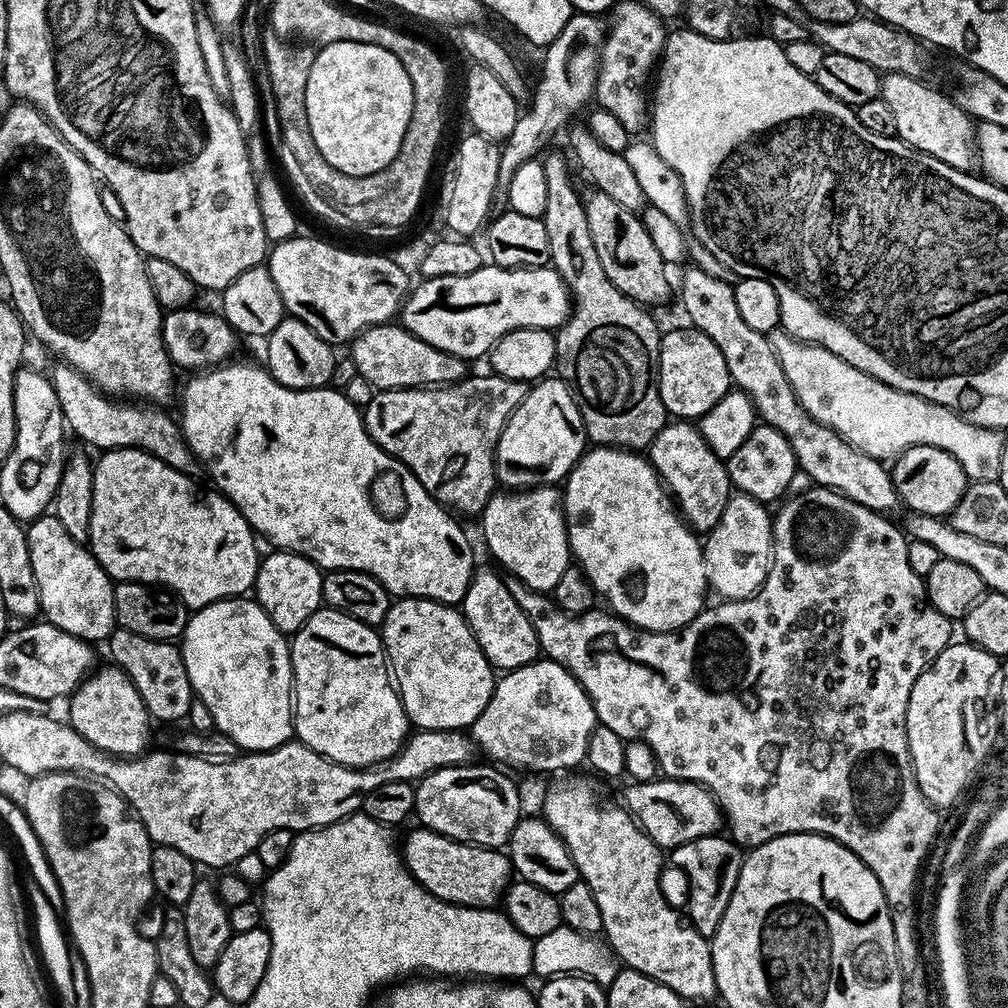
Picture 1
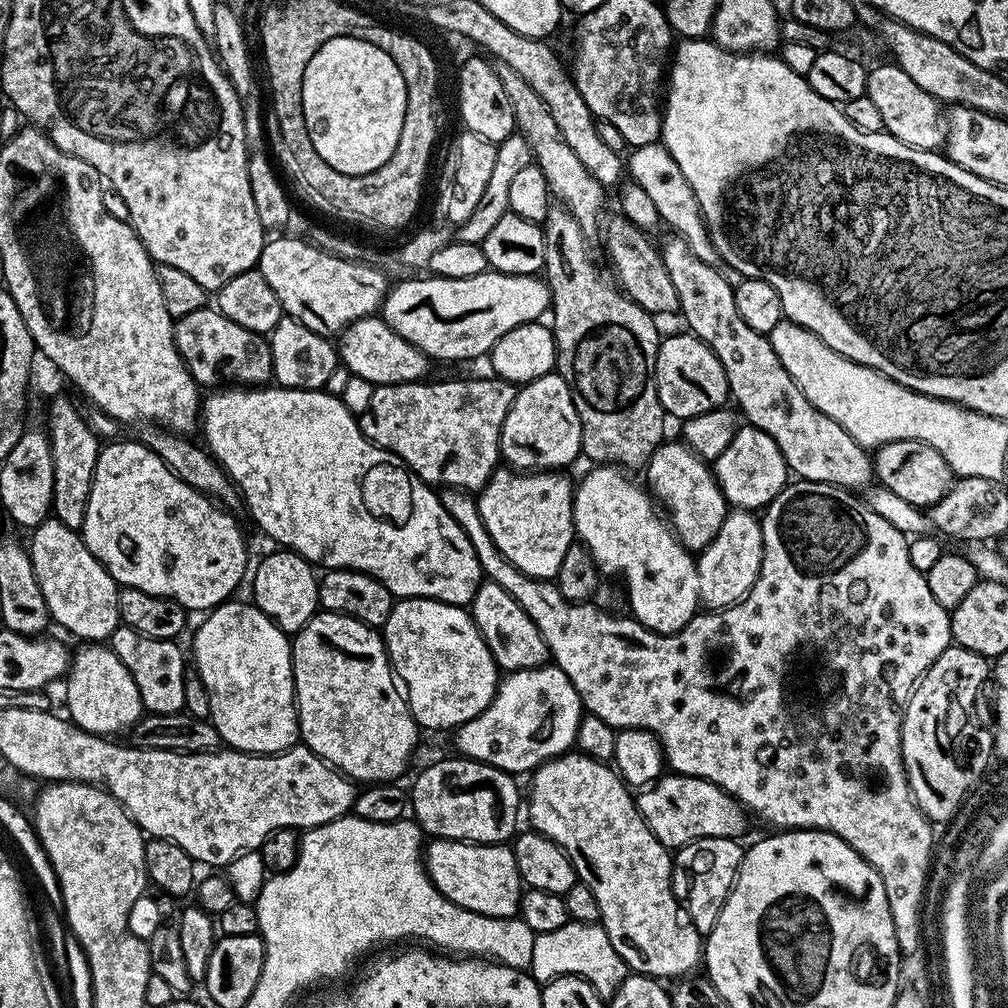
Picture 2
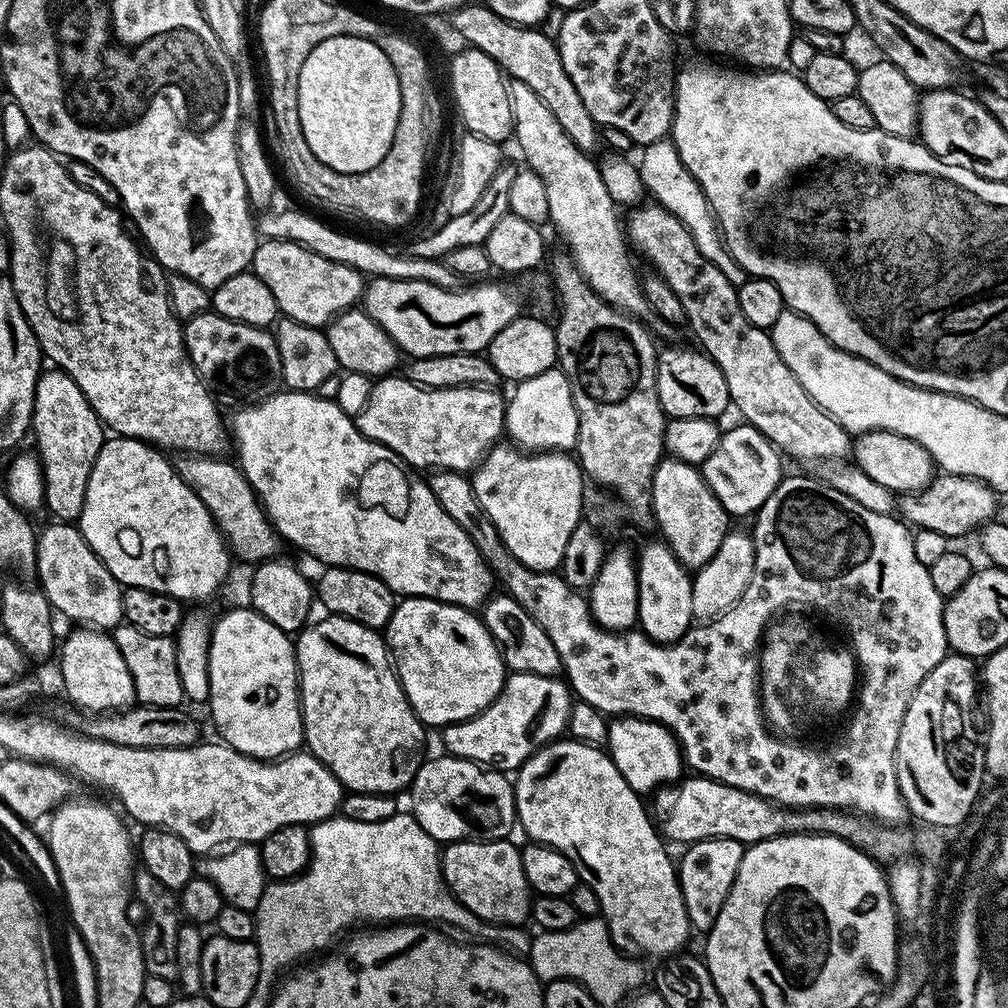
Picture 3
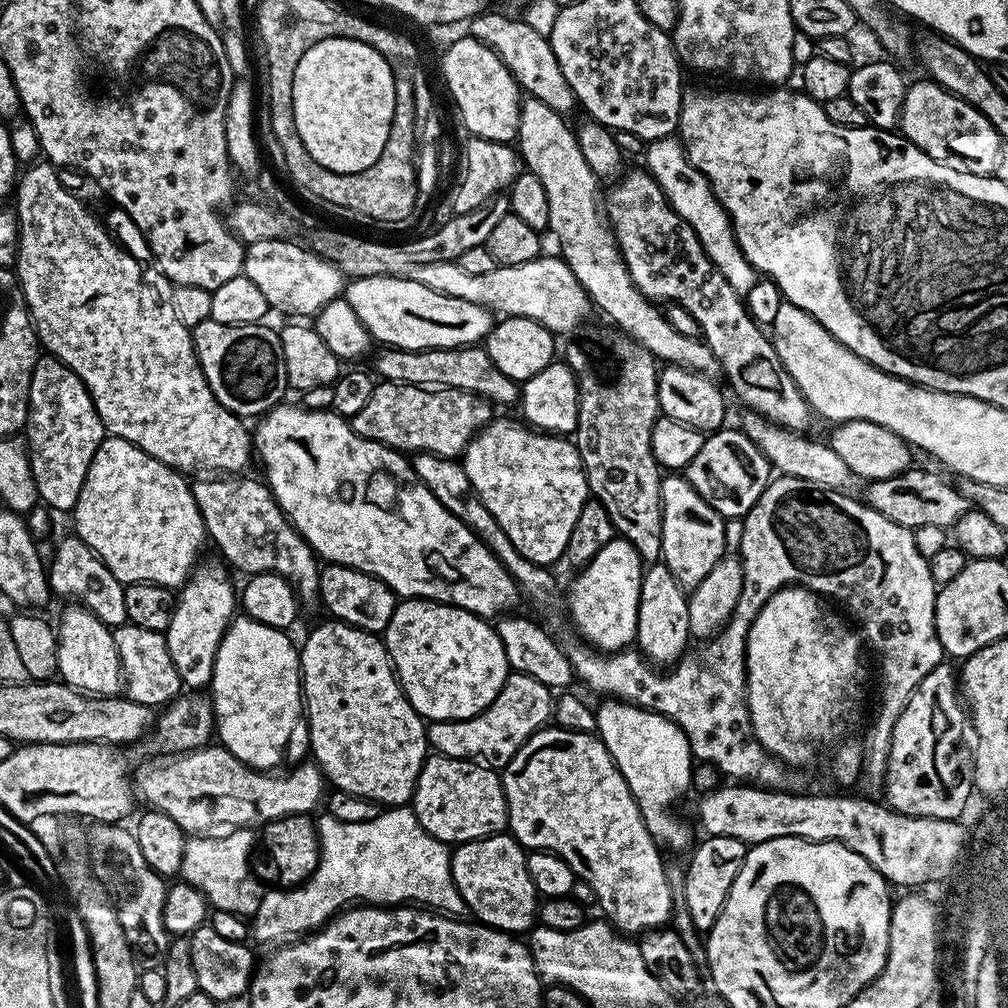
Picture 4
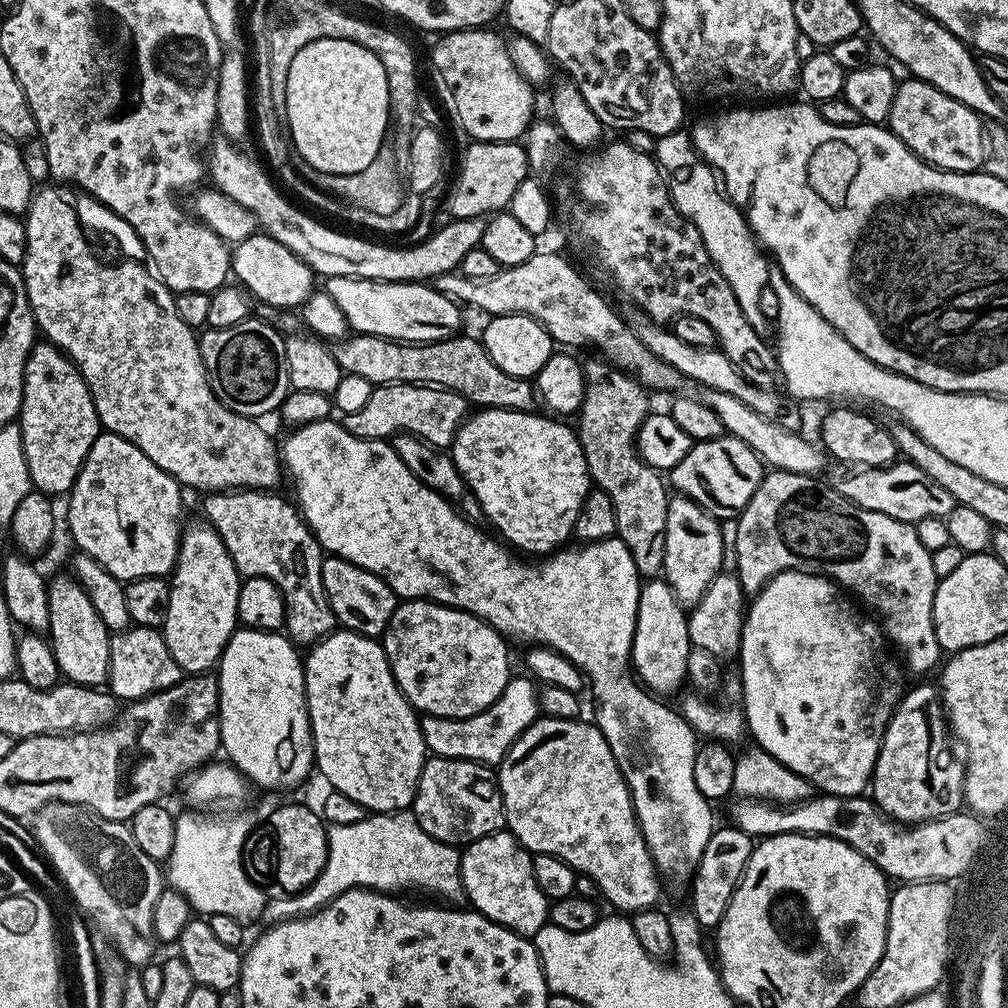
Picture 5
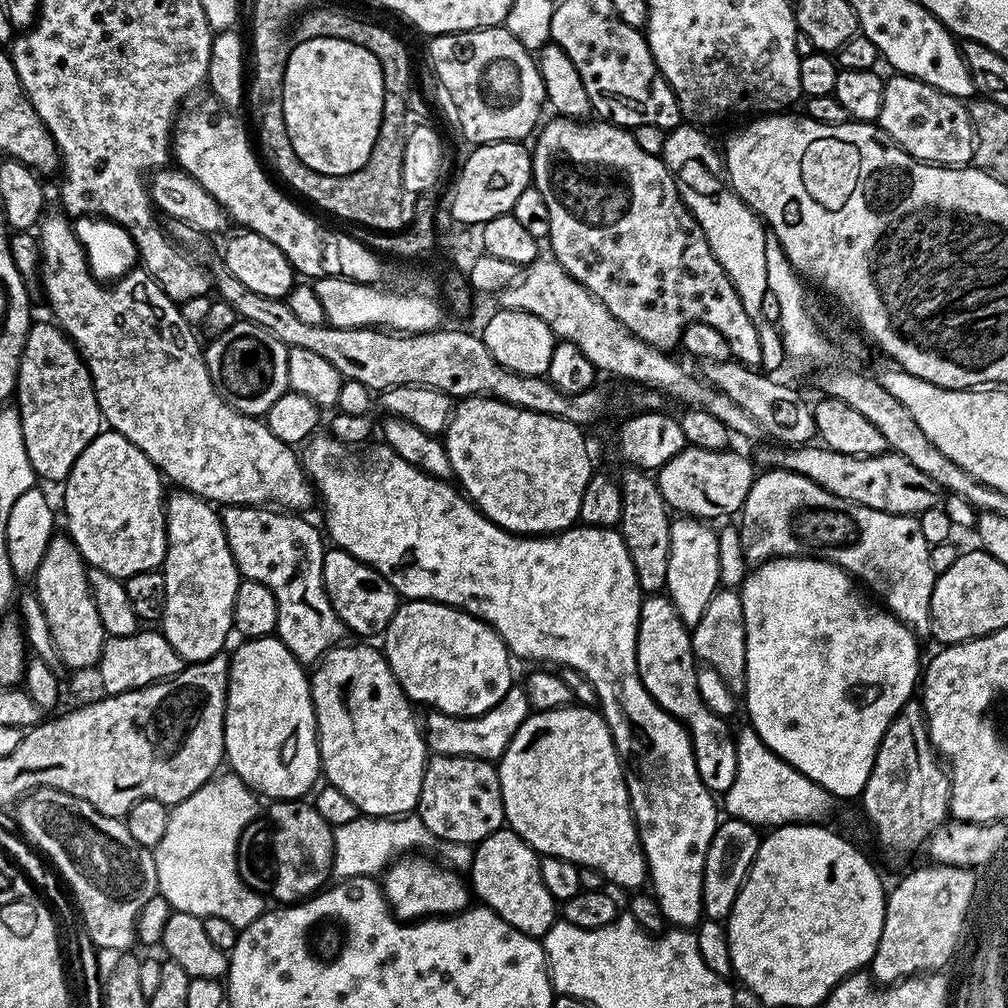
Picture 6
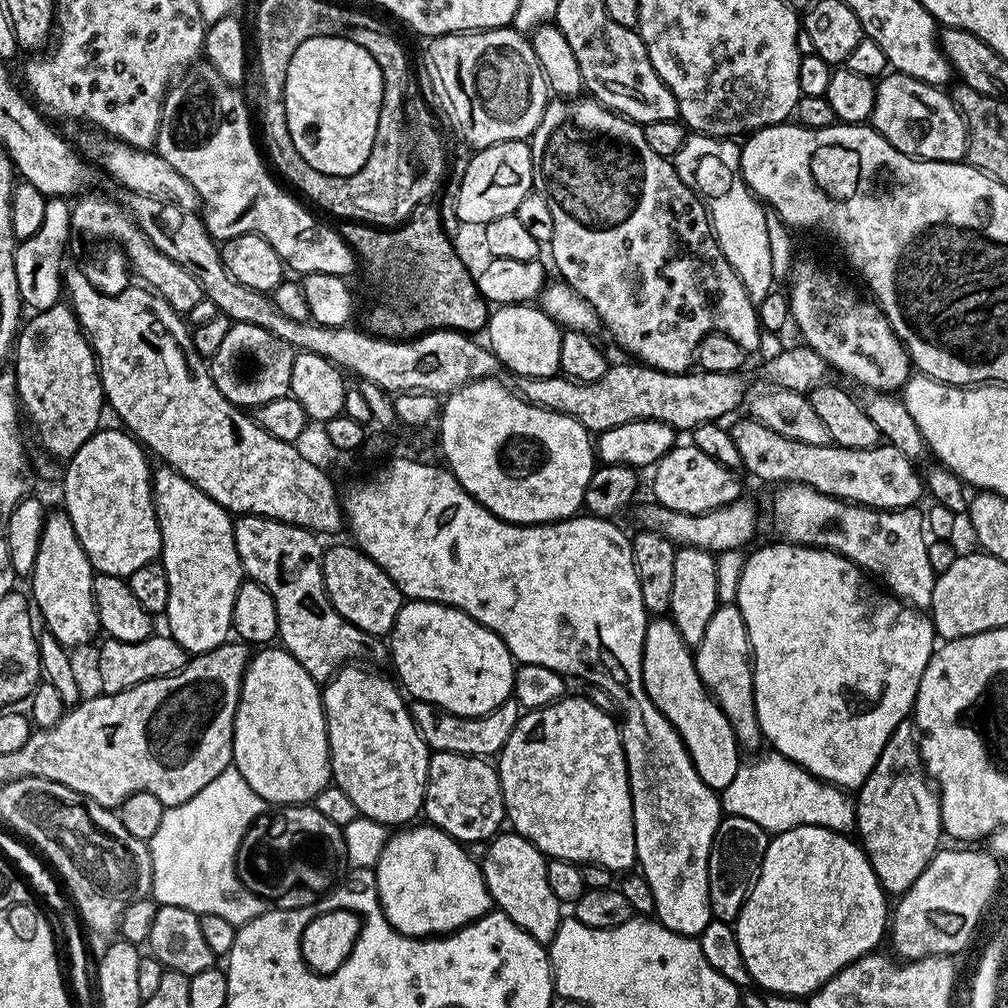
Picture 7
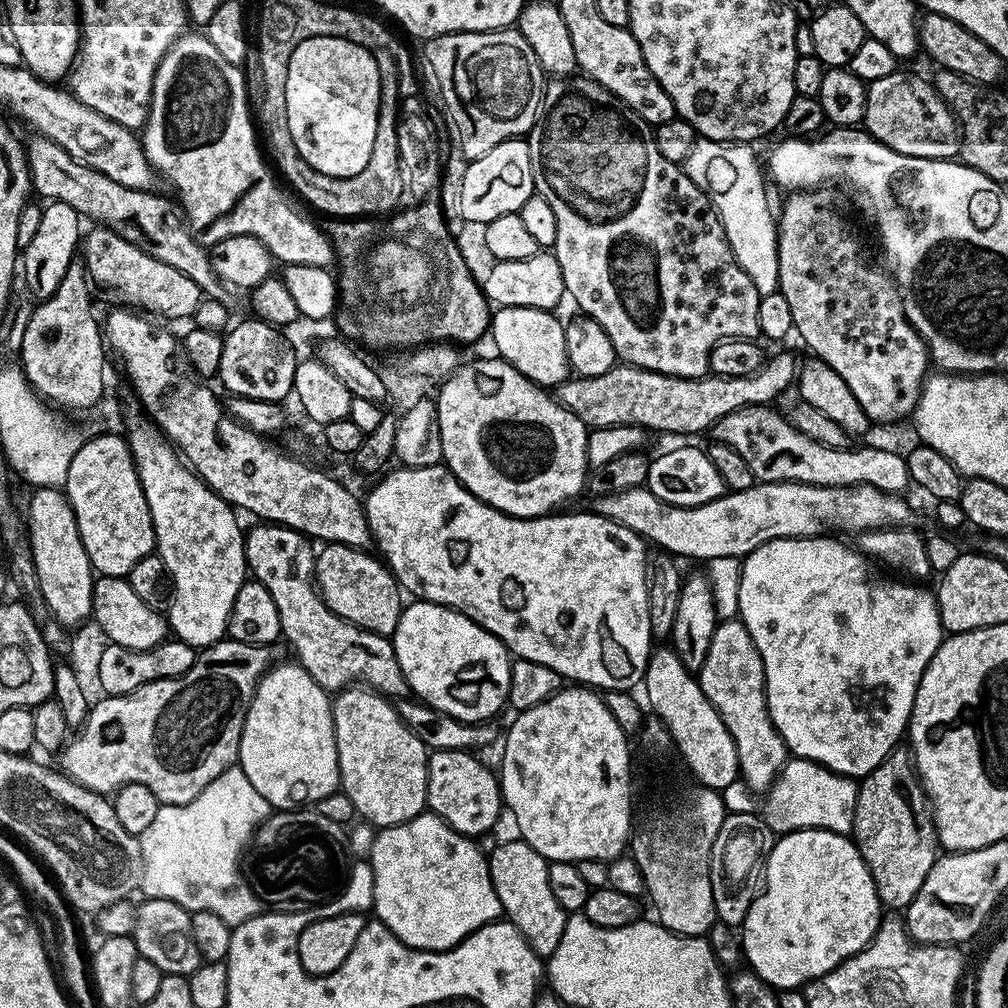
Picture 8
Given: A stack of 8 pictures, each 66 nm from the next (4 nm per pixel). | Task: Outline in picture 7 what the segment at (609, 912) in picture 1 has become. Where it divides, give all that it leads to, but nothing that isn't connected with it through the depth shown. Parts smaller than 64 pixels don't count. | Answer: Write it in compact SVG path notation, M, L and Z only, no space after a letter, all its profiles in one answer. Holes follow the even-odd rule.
M565 695L563 700L555 700L545 708L534 708L525 711L514 726L510 738L504 743L504 748L498 754L498 771L500 785L504 791L504 811L506 820L515 831L525 836L539 852L553 860L570 860L580 864L597 864L606 866L614 874L624 874L637 867L636 839L634 838L634 818L632 817L632 792L628 788L628 767L624 761L624 748L620 744L621 729L608 717L605 709L594 706L583 695Z

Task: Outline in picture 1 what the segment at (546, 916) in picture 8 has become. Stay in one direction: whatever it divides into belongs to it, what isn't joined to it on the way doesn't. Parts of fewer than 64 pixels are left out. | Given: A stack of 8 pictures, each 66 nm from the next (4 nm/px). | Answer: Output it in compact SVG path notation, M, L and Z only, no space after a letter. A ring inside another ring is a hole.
M429 828L416 829L402 840L402 859L408 873L430 894L451 904L467 908L490 908L501 903L505 890L514 876L512 861L501 849L480 848L476 844L461 844Z

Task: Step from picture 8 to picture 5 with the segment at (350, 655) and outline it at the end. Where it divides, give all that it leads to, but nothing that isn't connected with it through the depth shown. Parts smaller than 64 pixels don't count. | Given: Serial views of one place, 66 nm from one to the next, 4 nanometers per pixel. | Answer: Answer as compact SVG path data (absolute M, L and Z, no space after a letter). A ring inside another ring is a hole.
M241 488L227 492L209 492L203 497L203 519L211 524L222 538L236 571L241 577L270 578L284 599L286 614L284 628L286 635L297 646L311 646L337 631L338 621L330 602L326 598L326 590L322 586L322 562L325 553L316 540L316 535L308 528L300 514L300 509L291 499L283 500L272 490L259 488Z

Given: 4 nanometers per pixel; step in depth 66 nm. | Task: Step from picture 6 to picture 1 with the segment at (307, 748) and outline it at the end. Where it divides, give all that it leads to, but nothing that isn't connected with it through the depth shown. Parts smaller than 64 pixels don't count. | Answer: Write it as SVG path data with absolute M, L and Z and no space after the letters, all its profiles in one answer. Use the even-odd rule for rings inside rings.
M255 599L219 600L195 609L188 617L182 651L195 699L206 702L215 731L225 732L237 749L268 752L293 739L290 644Z

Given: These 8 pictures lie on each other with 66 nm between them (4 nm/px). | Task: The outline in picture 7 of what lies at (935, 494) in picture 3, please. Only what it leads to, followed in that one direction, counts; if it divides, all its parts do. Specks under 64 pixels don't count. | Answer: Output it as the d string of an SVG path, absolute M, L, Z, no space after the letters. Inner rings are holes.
M751 418L731 425L730 431L738 454L742 454L743 471L768 484L805 484L836 500L877 510L911 508L921 503L920 495L926 492L921 473L916 473L917 465L887 442L874 448L838 448L833 443L810 446L794 442L794 438L782 438L770 426Z

